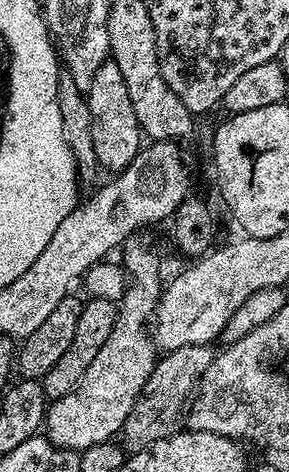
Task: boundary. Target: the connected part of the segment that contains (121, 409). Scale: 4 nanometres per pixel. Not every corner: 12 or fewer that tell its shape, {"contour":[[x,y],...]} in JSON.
{"contour":[[154,251],[121,261],[130,284],[109,339],[47,406],[45,436],[82,451],[122,434],[155,366]]}

